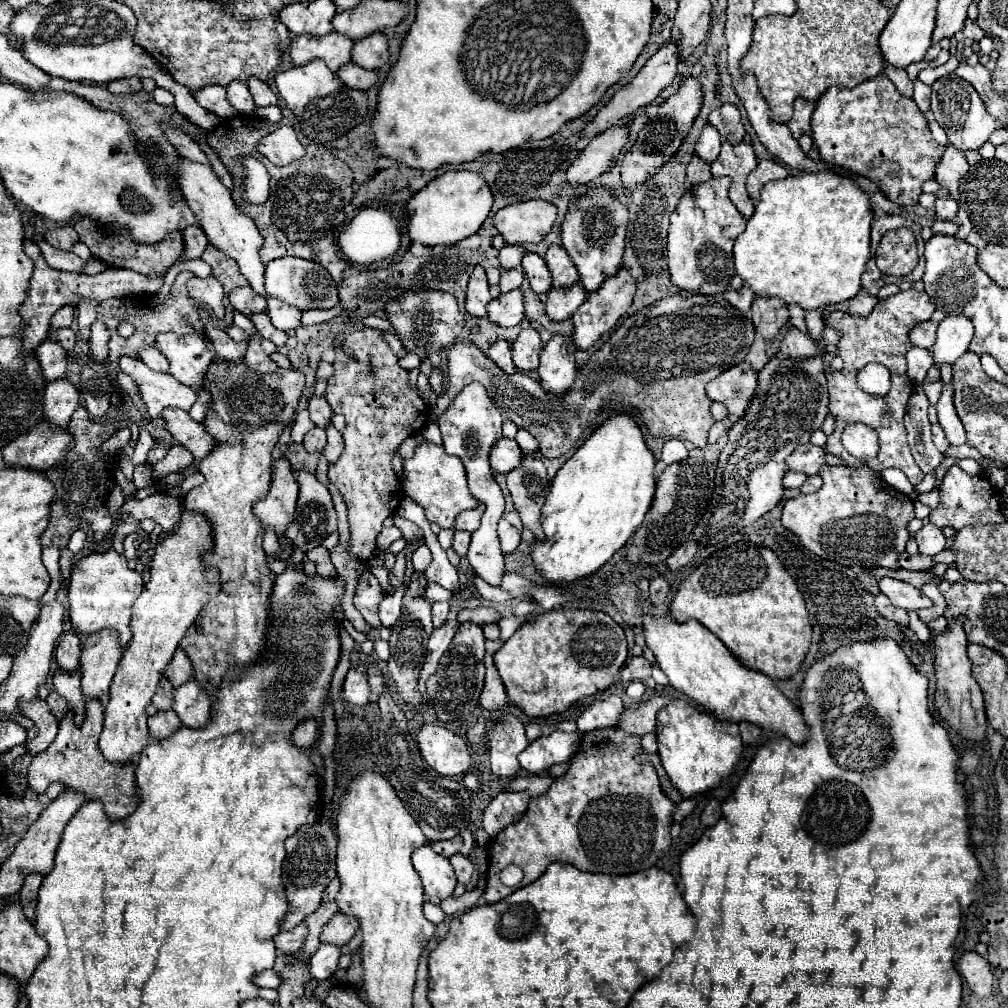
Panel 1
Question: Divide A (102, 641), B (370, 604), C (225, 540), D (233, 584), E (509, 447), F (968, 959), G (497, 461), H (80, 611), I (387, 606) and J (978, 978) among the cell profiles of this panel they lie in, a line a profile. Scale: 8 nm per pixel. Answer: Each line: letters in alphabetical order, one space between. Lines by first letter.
A
B
C D
E G
F J
H
I

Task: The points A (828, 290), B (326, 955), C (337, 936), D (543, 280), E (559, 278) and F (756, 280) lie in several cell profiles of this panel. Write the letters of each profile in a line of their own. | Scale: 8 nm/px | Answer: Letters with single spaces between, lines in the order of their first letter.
A F
B
C
D
E

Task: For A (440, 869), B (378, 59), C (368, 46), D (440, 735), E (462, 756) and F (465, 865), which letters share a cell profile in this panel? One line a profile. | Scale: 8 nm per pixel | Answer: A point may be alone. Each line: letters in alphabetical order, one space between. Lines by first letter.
A
B C
D E
F

